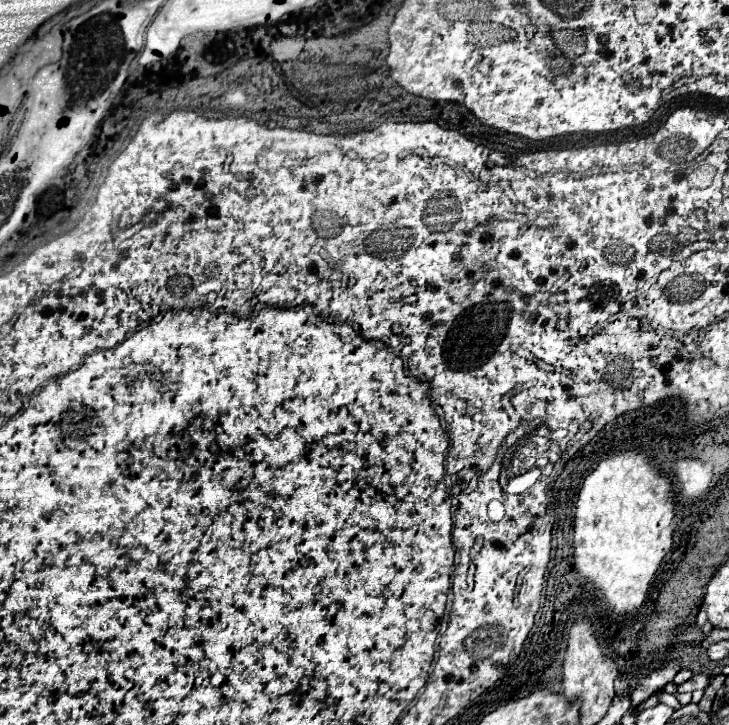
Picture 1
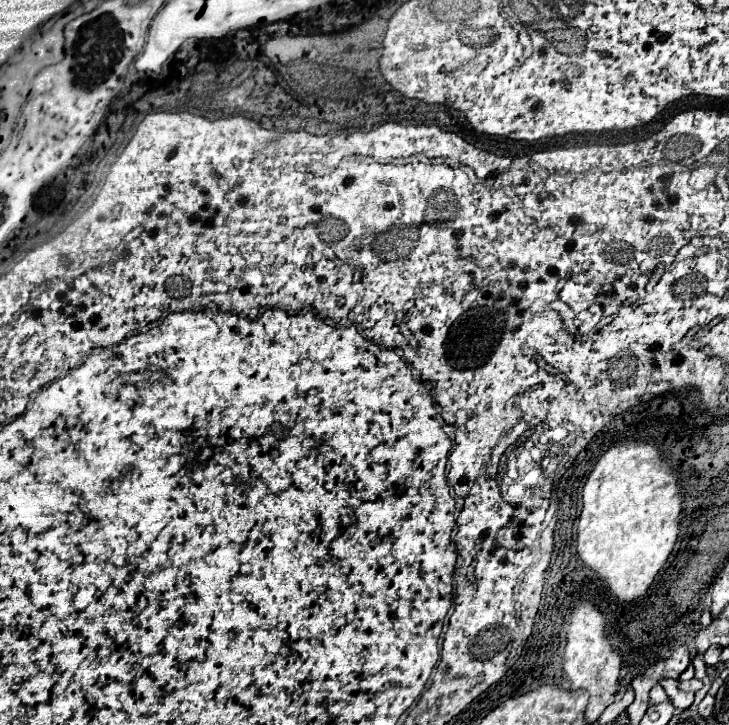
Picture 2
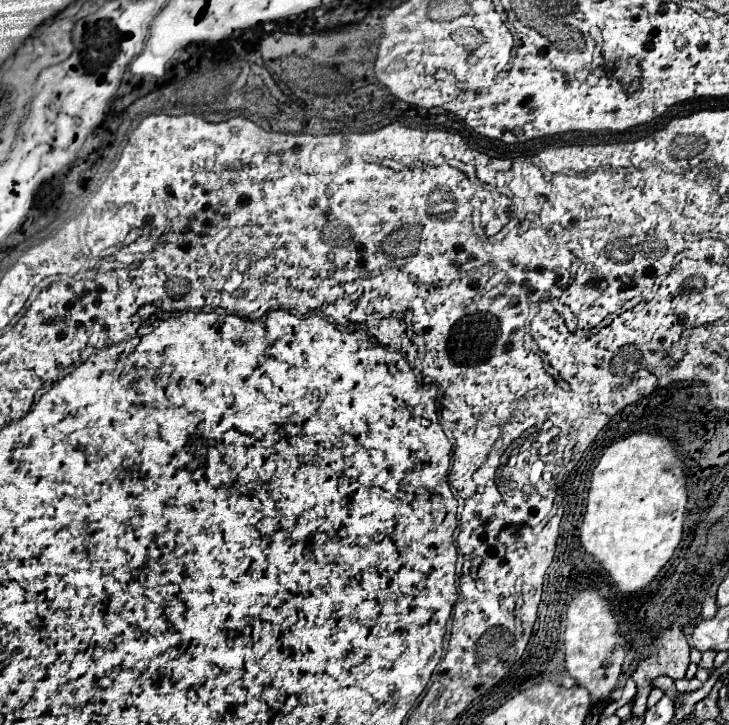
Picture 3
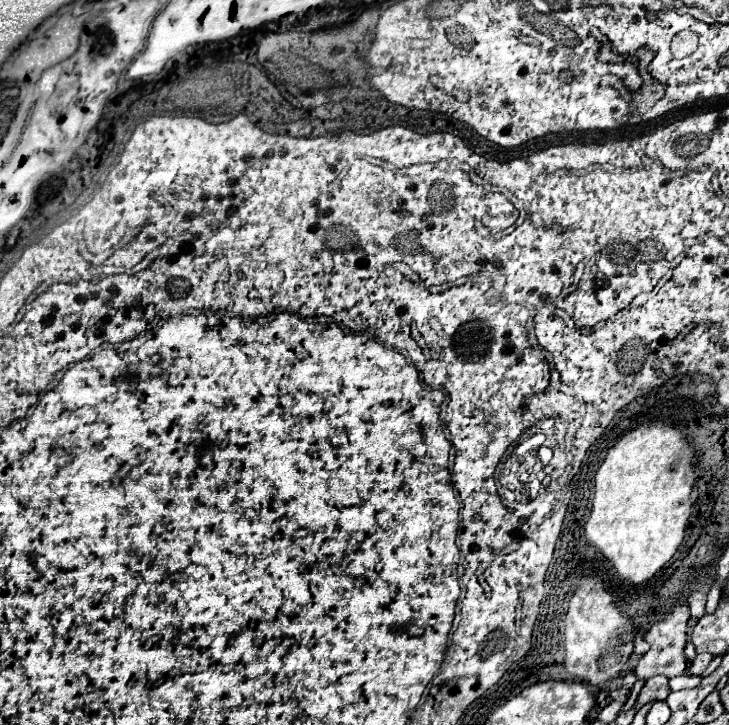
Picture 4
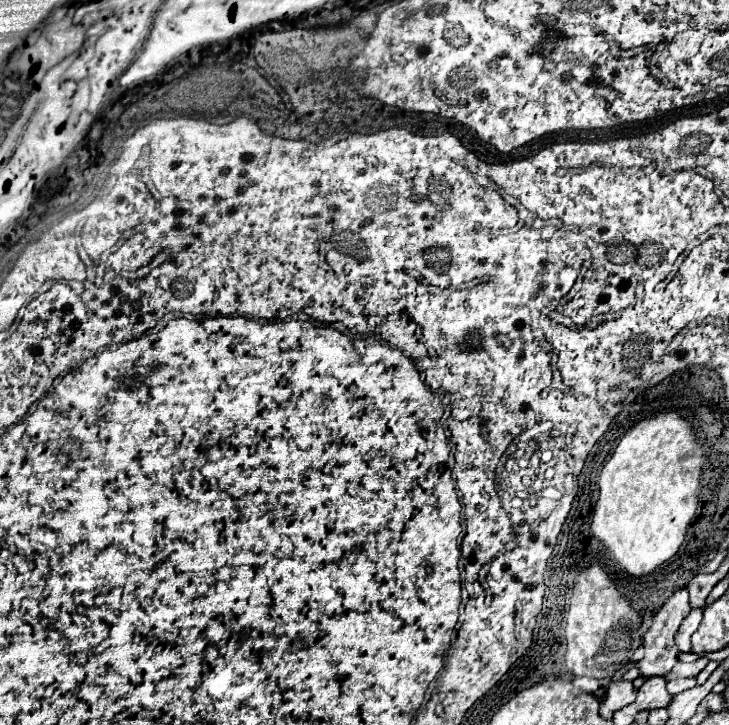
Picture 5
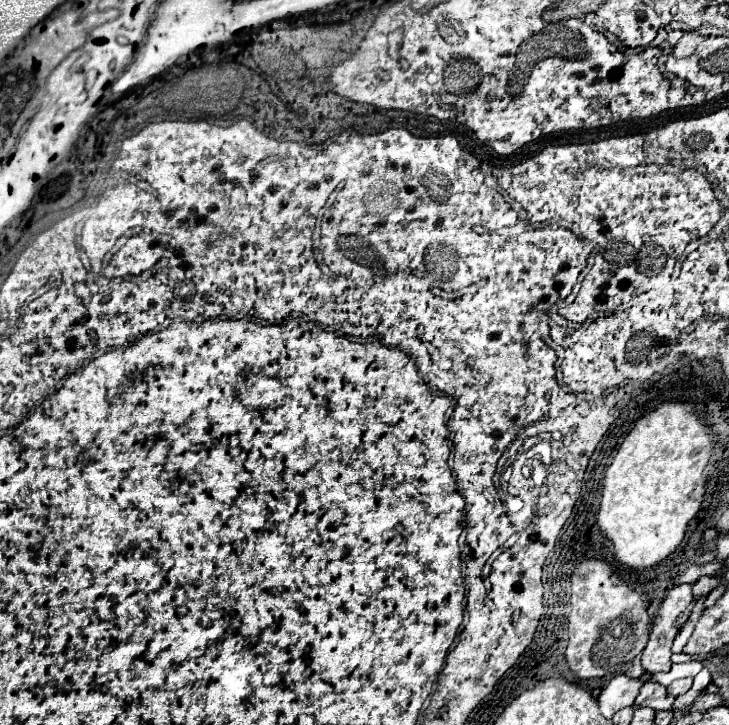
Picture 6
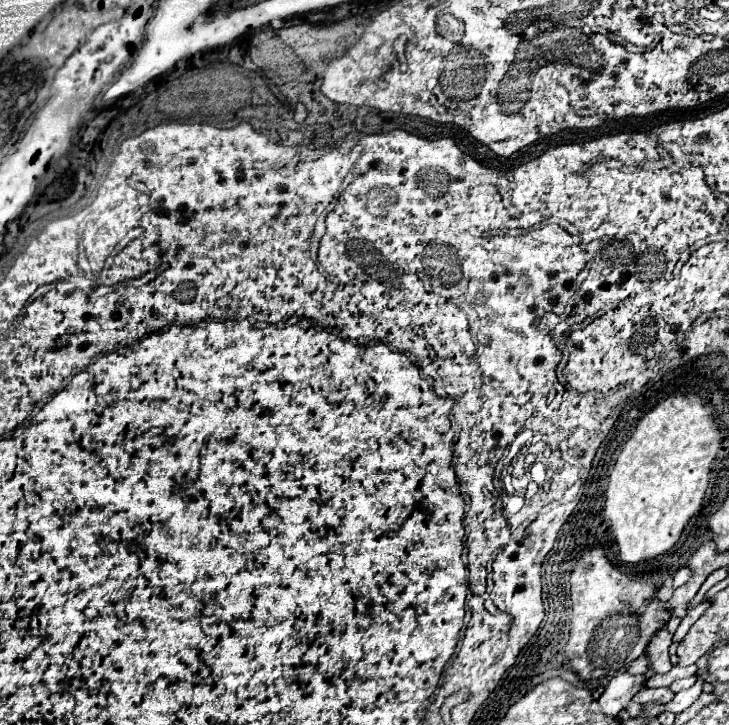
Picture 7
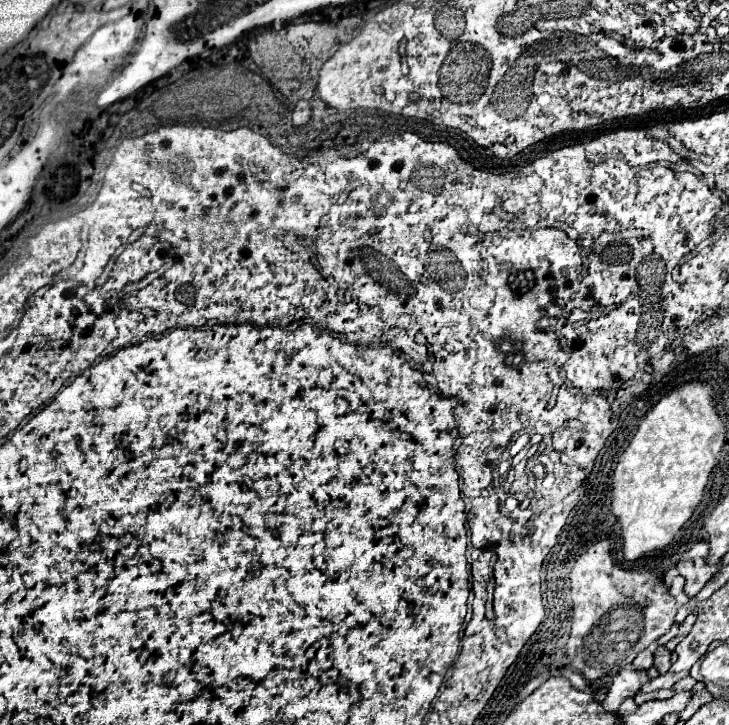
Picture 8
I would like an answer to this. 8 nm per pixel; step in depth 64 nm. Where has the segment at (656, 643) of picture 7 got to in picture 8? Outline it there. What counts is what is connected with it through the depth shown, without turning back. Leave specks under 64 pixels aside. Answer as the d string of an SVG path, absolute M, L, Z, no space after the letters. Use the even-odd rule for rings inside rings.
M666 646L656 648L656 652L654 652L654 666L658 668L660 674L666 674L668 668L672 666L672 664L670 664L670 652L666 650Z

